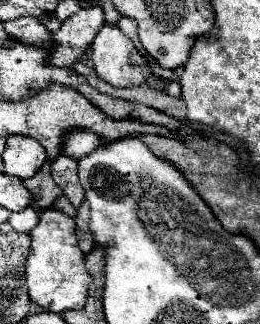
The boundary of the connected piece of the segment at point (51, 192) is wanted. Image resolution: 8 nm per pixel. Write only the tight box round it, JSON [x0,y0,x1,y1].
[23,163,63,211]

